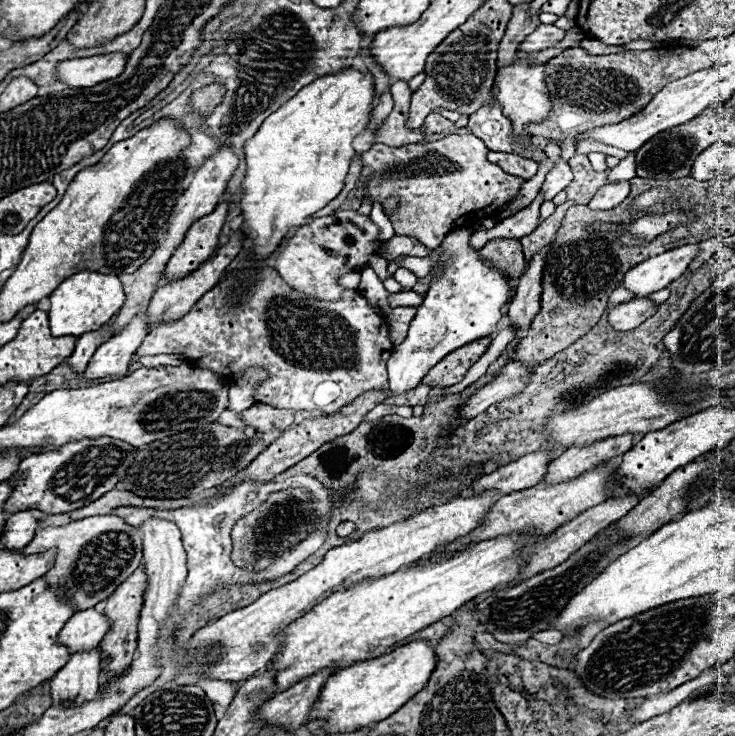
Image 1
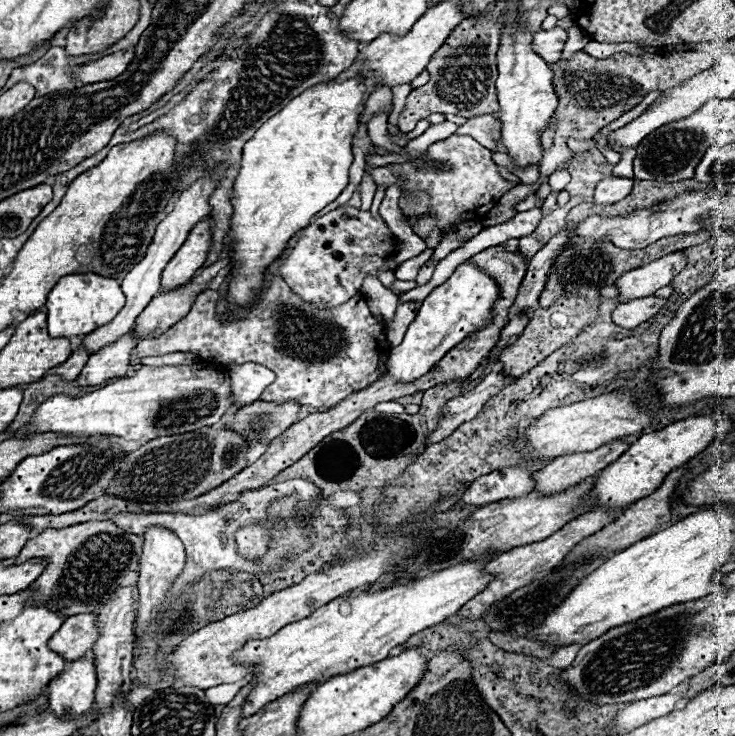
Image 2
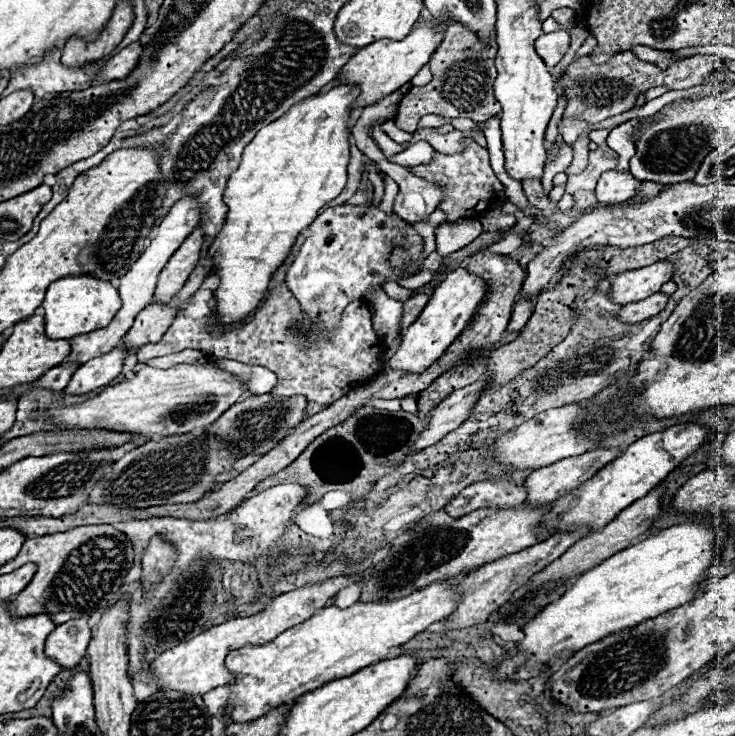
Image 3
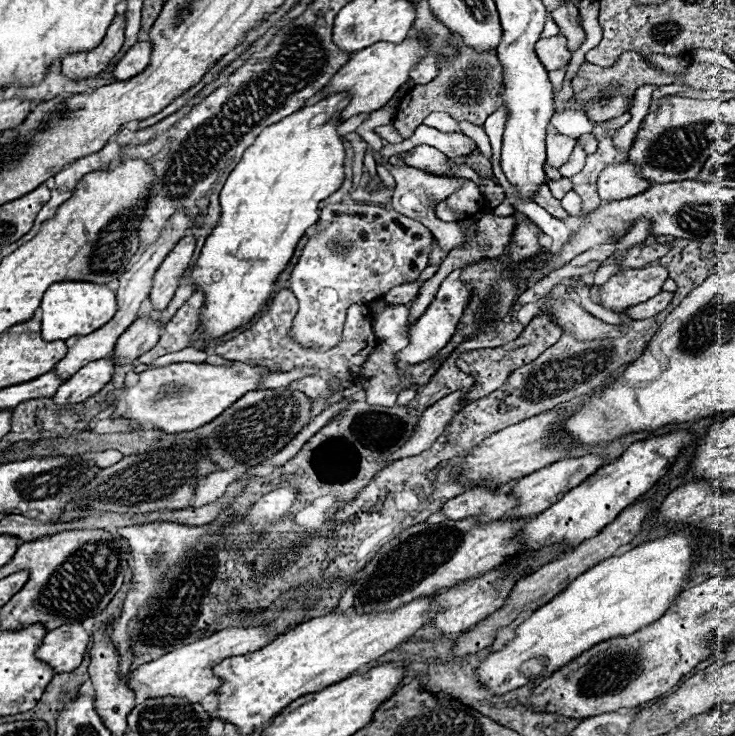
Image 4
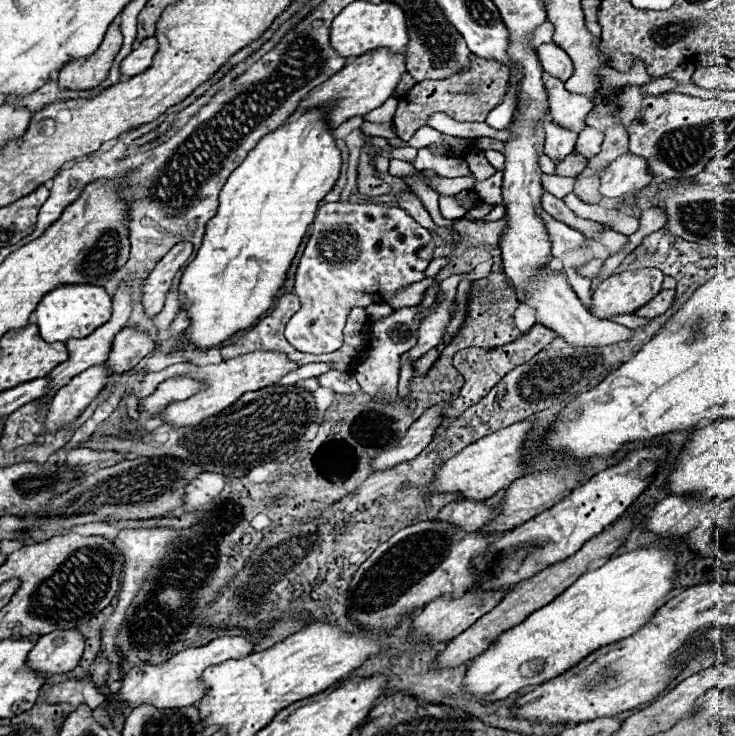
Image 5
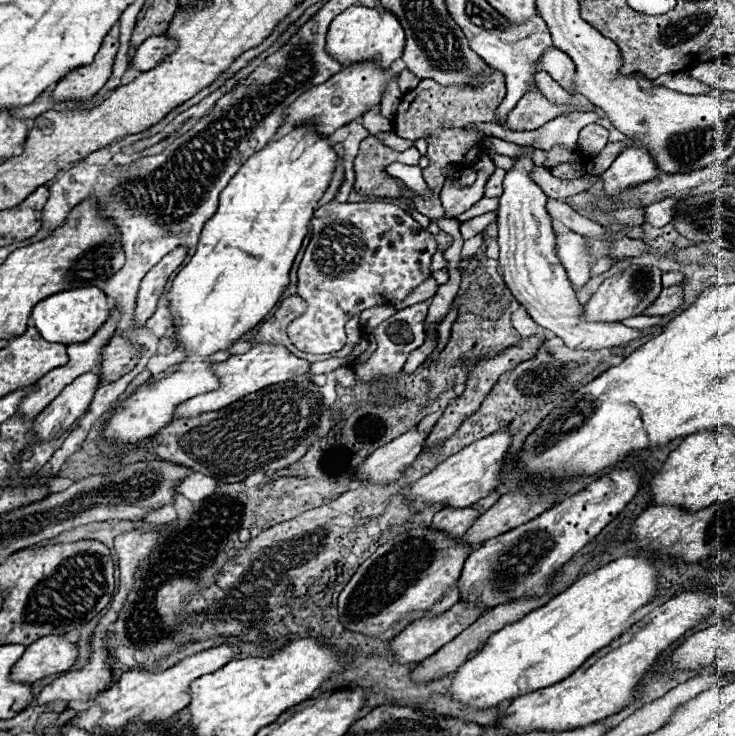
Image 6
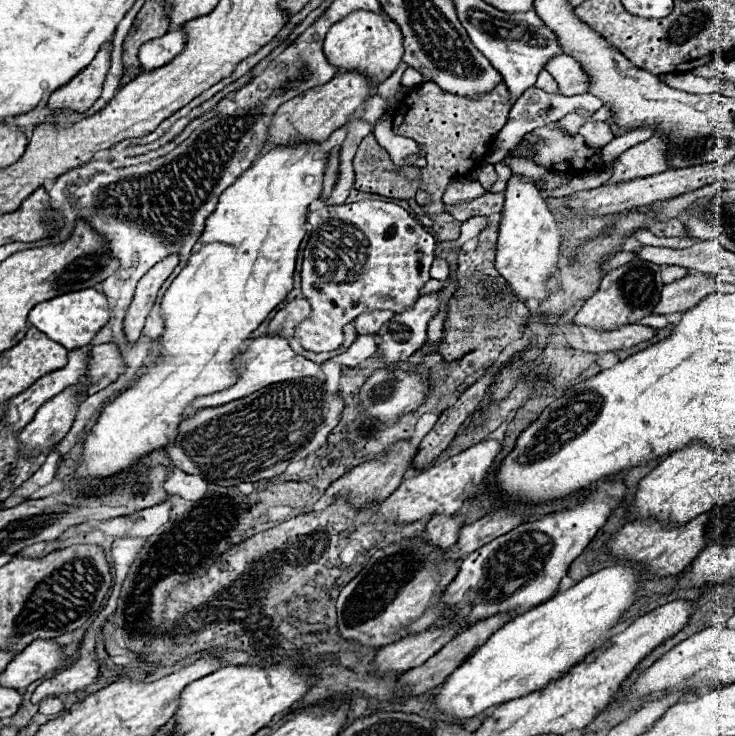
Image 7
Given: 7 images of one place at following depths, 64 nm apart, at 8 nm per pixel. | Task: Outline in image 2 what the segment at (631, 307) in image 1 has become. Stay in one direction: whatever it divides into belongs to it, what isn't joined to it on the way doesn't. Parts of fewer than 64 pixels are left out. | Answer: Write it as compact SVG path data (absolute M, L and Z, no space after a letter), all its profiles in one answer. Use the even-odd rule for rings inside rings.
M648 296L648 298L638 298L638 300L628 300L616 306L612 312L612 320L620 328L636 328L636 324L642 324L644 320L650 320L656 316L656 312L666 304L664 298Z

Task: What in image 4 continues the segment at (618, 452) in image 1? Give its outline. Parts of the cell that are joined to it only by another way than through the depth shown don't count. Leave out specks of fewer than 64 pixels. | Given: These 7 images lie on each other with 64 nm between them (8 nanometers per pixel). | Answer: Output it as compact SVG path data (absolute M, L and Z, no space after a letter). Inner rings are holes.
M586 454L580 458L566 458L560 462L554 462L542 470L536 470L524 478L518 480L518 484L512 488L512 494L518 498L518 506L508 512L508 516L518 516L518 518L528 518L544 512L550 508L554 502L558 502L566 492L572 488L580 486L588 476L592 476L600 466L604 466L604 458L600 454Z

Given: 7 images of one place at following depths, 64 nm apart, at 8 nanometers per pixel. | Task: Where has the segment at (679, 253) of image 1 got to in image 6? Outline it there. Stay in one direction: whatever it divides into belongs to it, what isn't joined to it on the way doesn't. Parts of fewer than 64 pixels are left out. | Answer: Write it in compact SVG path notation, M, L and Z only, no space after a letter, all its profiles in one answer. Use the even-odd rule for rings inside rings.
M628 266L624 272L606 278L596 294L586 302L584 306L584 318L590 322L622 322L624 318L630 316L640 316L652 300L658 298L662 292L662 270L652 268L652 266L642 266L636 270L636 266Z

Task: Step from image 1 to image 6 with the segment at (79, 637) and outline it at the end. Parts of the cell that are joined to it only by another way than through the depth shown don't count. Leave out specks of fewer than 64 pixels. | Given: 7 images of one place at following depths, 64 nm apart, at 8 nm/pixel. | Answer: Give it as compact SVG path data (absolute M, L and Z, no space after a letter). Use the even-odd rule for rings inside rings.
M48 634L28 646L24 656L12 668L12 680L36 682L48 674L68 672L78 658L78 644L66 640L66 634Z

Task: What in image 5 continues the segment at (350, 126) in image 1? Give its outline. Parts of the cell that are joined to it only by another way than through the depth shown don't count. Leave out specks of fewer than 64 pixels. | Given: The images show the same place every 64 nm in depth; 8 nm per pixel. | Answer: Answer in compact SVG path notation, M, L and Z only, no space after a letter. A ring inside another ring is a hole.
M312 108L304 114L294 114L286 124L268 132L228 176L220 192L218 214L208 222L202 246L180 278L182 308L188 308L192 318L186 338L196 348L208 350L224 342L234 332L252 326L272 306L300 240L316 218L318 202L334 188L340 176L342 156L326 122L326 114L328 108Z

